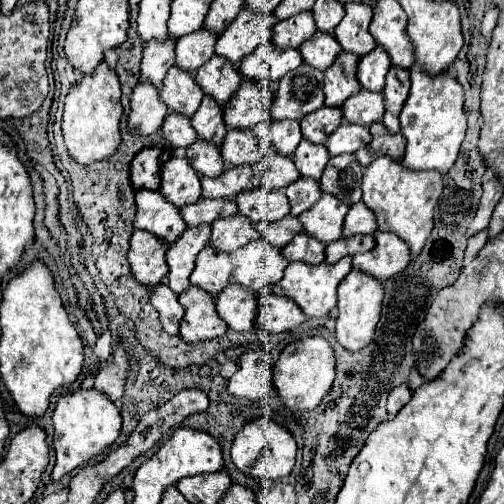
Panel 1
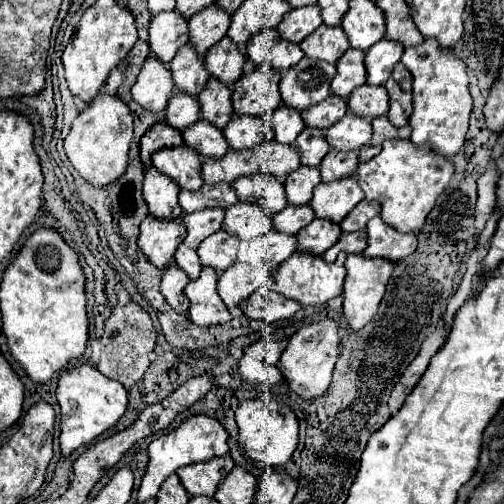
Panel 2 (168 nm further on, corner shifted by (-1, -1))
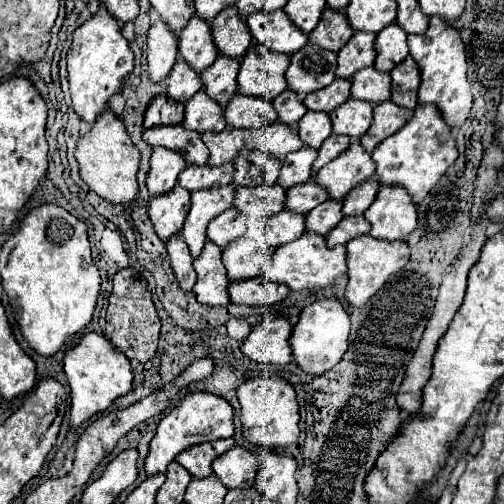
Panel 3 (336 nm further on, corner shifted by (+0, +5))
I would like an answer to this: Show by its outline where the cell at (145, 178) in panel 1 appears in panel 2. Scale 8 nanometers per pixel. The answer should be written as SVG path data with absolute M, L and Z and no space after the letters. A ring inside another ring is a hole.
M158 123L140 139L140 159L148 169L152 165L150 157L154 151L160 151L162 147L180 147L182 143L184 139L178 135L178 131L170 131L166 123Z

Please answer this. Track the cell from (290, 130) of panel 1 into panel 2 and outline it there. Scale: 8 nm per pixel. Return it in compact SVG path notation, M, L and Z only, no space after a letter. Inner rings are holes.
M280 107L272 117L272 127L276 133L276 139L284 145L292 145L298 137L298 133L304 129L302 117L298 111L290 111L288 107Z

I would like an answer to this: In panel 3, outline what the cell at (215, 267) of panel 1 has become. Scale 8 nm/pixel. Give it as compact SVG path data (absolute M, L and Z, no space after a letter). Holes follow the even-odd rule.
M235 207L223 211L219 217L215 217L209 223L207 229L207 239L211 239L213 243L217 243L221 249L225 249L225 245L229 245L231 241L239 239L241 235L245 235L247 225L245 225L245 215Z

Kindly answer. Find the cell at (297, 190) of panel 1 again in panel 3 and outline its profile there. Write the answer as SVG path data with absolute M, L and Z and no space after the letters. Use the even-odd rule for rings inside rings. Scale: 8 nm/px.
M303 147L295 153L289 153L289 157L283 159L281 175L279 175L279 185L285 189L291 189L293 185L305 183L311 179L311 165L317 159L317 149L313 147Z

